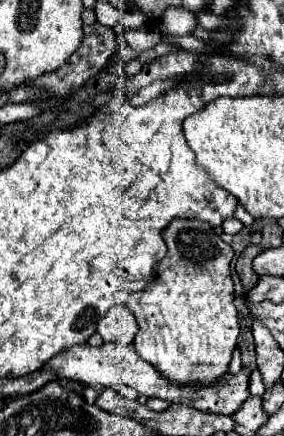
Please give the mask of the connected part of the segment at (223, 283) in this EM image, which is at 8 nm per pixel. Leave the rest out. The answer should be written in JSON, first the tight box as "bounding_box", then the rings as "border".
{"bounding_box":[127,218,241,388],"border":[[[177,218],[171,222],[165,230],[169,250],[157,266],[151,288],[133,294],[127,302],[139,324],[133,340],[137,354],[165,380],[191,388],[211,386],[229,372],[231,354],[241,334],[229,270],[233,250],[211,230],[199,220]]]}

